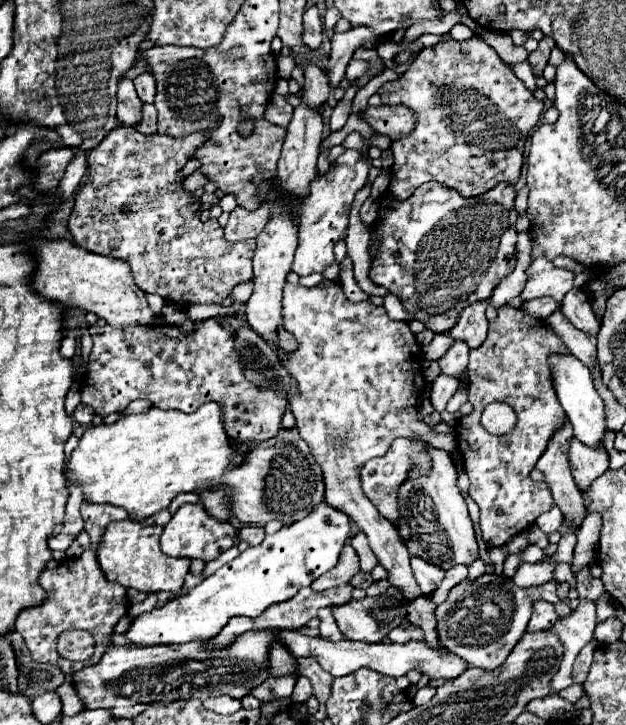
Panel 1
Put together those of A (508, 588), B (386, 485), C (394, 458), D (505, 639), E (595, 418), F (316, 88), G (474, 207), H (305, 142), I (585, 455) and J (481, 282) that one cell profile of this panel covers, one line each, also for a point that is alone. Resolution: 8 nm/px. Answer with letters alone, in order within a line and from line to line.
A D
B C
E
F
G J
H
I

